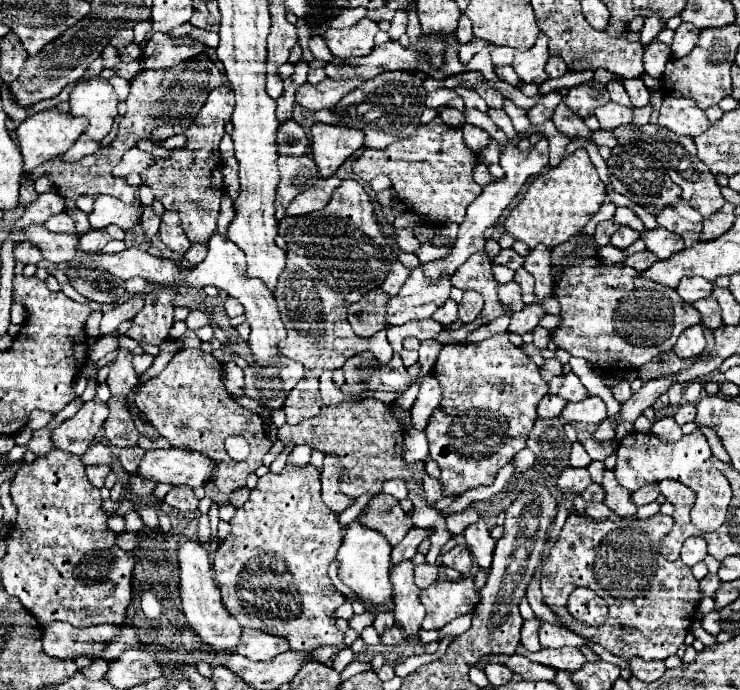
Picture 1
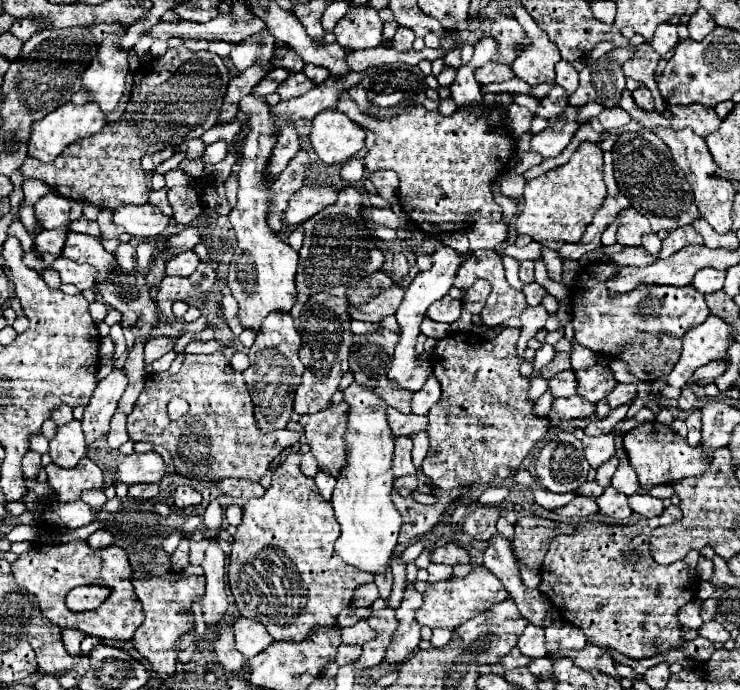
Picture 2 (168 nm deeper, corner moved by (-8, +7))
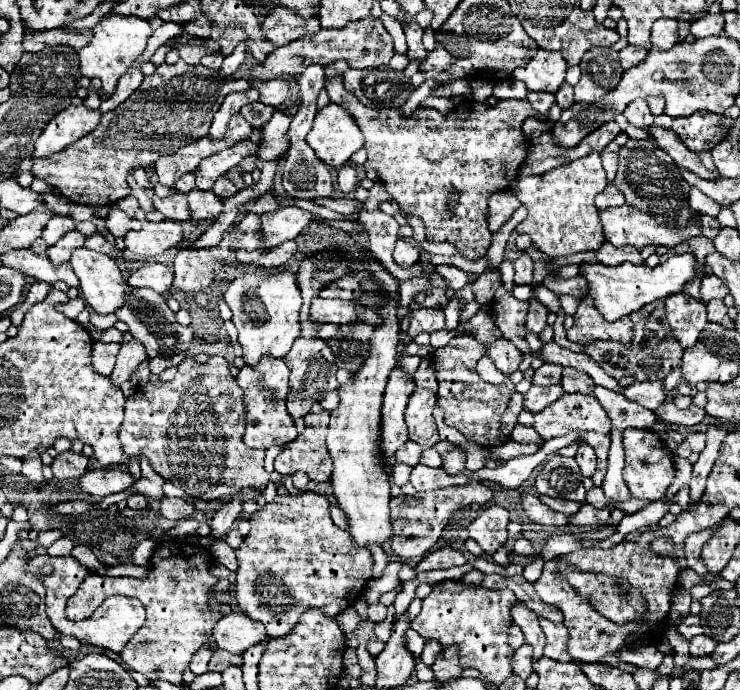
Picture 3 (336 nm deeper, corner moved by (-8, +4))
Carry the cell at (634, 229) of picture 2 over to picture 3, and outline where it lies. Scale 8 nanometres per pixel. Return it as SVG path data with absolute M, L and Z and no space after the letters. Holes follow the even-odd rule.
M627 203L601 211L601 227L605 239L615 247L633 245L637 249L643 249L645 245L673 247L675 243L681 243L693 235L701 235L695 223L691 223L687 231L667 231L659 227L651 215L645 215Z

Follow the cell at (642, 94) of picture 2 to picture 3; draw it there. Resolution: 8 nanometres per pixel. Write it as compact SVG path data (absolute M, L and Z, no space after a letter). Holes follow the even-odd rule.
M635 99L635 101L623 111L623 115L627 117L629 123L633 123L635 127L641 127L641 129L653 125L653 113L649 111L649 107L647 107L647 103L645 103L643 99Z

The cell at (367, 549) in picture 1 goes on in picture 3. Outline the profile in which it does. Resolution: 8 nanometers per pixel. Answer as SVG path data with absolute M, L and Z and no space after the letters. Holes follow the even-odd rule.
M379 263L369 265L369 271L379 281L381 291L391 295L391 301L379 309L379 315L385 319L383 325L377 327L375 335L371 337L371 355L353 375L347 385L339 387L341 403L335 411L331 411L331 423L327 431L327 449L333 457L333 495L339 507L347 515L349 535L355 547L367 547L369 543L385 547L393 539L391 515L389 515L389 501L391 501L391 471L385 463L381 453L381 407L385 385L391 369L397 363L397 347L399 347L399 317L397 317L397 293L399 281L389 275Z

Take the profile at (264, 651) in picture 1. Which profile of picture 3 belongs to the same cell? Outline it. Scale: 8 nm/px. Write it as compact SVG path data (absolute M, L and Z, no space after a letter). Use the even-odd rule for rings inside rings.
M229 613L215 623L213 639L221 649L233 655L243 655L249 647L265 641L267 631L263 623L253 621L243 613Z

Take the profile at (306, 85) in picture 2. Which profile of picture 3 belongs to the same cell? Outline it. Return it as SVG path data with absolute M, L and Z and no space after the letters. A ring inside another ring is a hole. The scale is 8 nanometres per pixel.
M273 79L273 81L265 81L265 83L253 83L255 89L261 91L261 103L271 105L271 107L279 107L289 99L291 93L291 83L287 79Z

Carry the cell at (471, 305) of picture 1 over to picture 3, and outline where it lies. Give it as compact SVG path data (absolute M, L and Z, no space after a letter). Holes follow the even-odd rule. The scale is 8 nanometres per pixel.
M493 269L493 271L487 271L483 275L479 275L479 279L473 283L473 295L475 295L475 301L479 305L485 305L493 299L493 293L495 289L499 287L501 283L501 275Z

